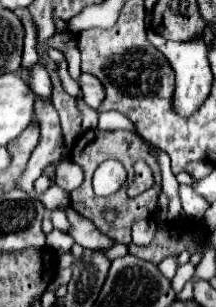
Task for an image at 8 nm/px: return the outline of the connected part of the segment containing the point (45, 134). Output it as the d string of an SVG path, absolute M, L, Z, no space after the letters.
M42 100L36 102L36 116L40 118L40 142L32 152L32 158L18 182L18 188L24 192L34 192L34 180L42 174L44 166L56 162L64 156L66 144L60 128L58 112L52 106L44 106Z

